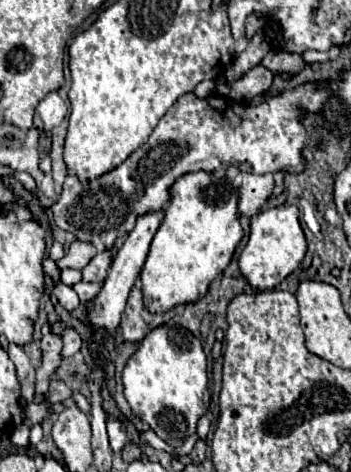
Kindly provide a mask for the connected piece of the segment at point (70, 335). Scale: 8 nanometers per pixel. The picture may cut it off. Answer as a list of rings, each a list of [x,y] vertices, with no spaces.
[[[66,329],[62,333],[62,341],[64,341],[62,357],[74,357],[82,347],[82,339],[74,329]]]

